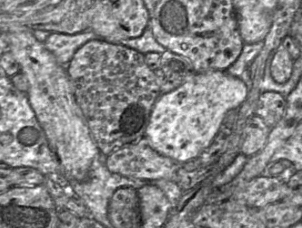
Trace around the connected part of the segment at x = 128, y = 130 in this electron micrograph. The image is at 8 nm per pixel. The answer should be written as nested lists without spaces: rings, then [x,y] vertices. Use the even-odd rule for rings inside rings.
[[[90,40],[76,51],[65,70],[73,85],[76,102],[103,157],[144,136],[152,107],[161,95],[155,72],[145,63],[144,54],[124,45]]]

